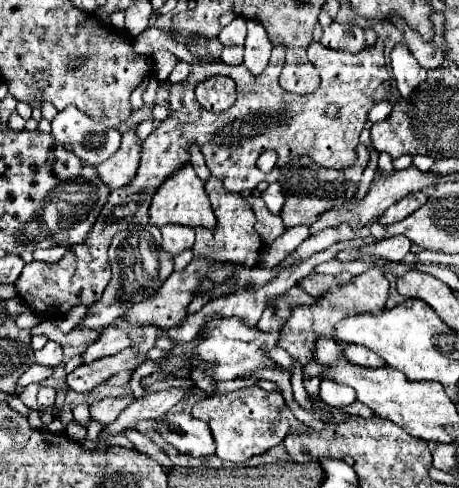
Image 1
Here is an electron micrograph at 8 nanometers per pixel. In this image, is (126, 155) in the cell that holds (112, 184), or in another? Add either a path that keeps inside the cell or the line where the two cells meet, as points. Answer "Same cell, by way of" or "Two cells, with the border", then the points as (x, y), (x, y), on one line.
Same cell, by way of (121, 170)

